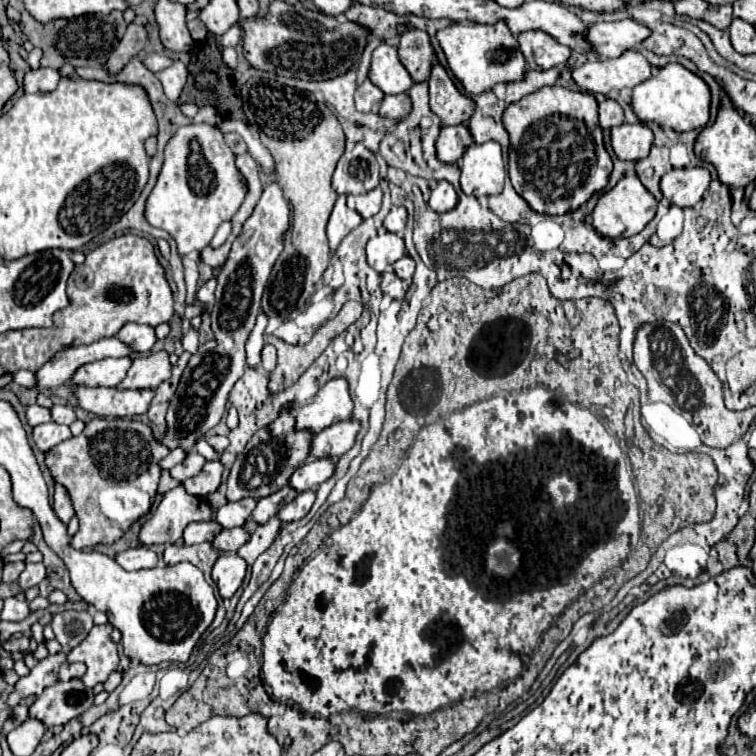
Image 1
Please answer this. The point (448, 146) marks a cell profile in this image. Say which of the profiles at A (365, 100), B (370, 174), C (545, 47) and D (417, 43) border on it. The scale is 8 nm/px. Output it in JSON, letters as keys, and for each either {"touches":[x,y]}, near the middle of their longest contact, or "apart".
{"A":"apart","B":"apart","C":"apart","D":"apart"}

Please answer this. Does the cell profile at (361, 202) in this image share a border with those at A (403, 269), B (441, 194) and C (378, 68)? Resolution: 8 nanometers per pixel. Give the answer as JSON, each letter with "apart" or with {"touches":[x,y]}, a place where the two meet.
{"A":"apart","B":"apart","C":"apart"}

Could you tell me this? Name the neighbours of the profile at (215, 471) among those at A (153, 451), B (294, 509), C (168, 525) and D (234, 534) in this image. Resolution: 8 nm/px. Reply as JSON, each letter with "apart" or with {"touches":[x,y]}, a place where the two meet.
{"A":"apart","B":"apart","C":{"touches":[190,493]},"D":"apart"}

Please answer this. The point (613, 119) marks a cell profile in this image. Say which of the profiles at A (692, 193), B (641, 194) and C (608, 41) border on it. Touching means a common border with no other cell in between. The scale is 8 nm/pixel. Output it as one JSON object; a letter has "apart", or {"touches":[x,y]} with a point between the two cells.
{"A":"apart","B":"apart","C":"apart"}

